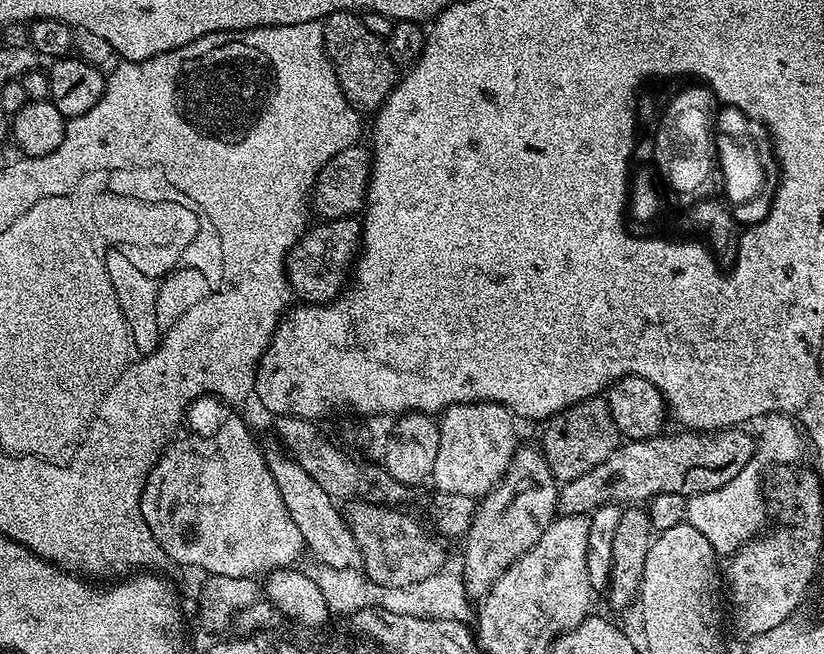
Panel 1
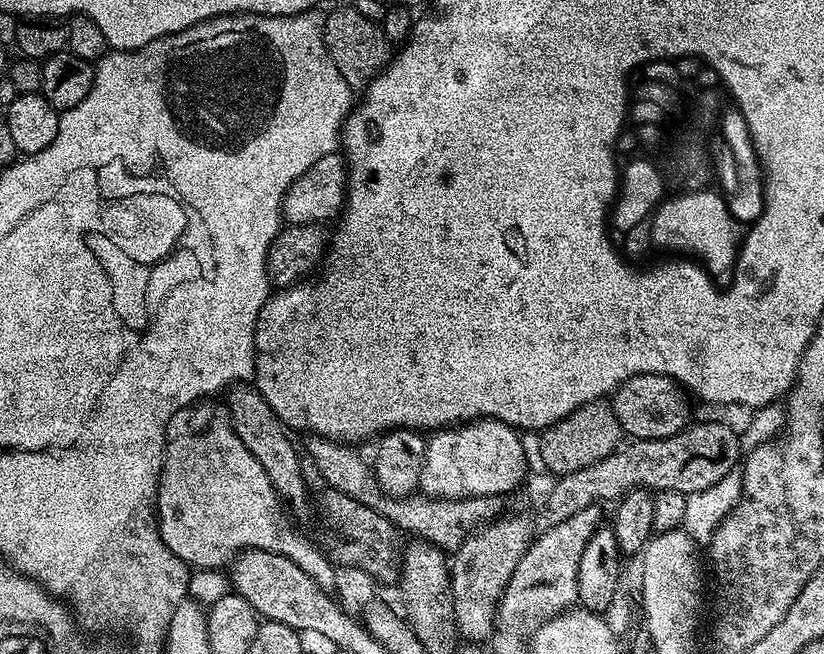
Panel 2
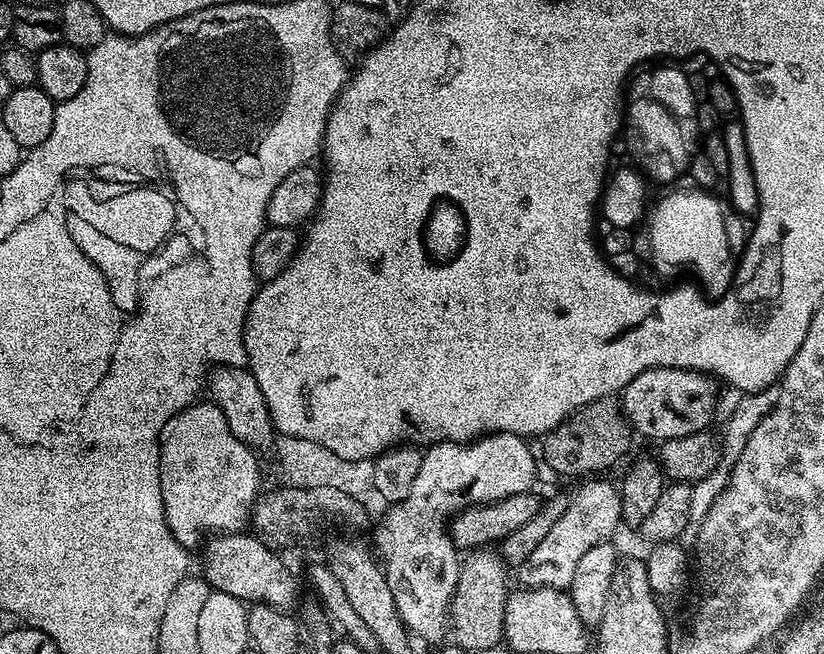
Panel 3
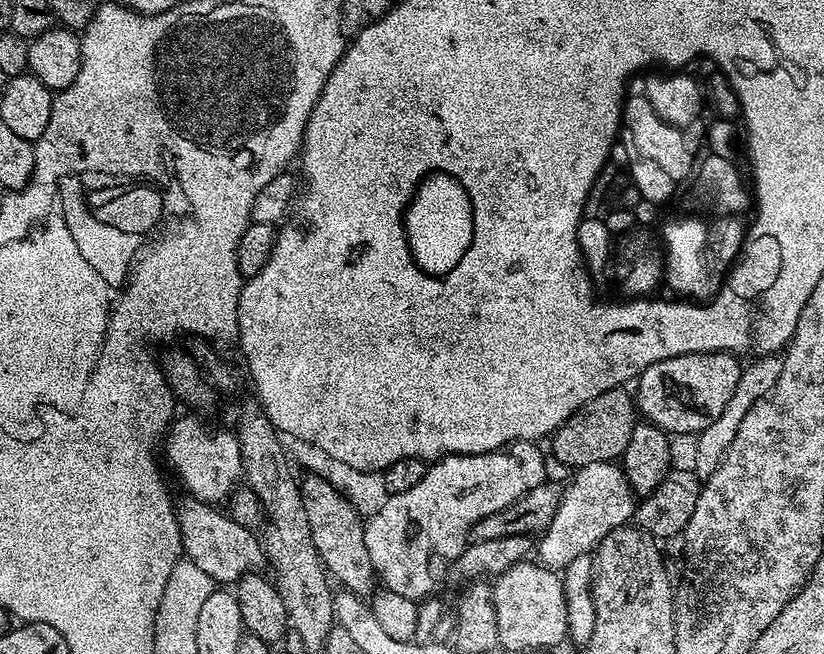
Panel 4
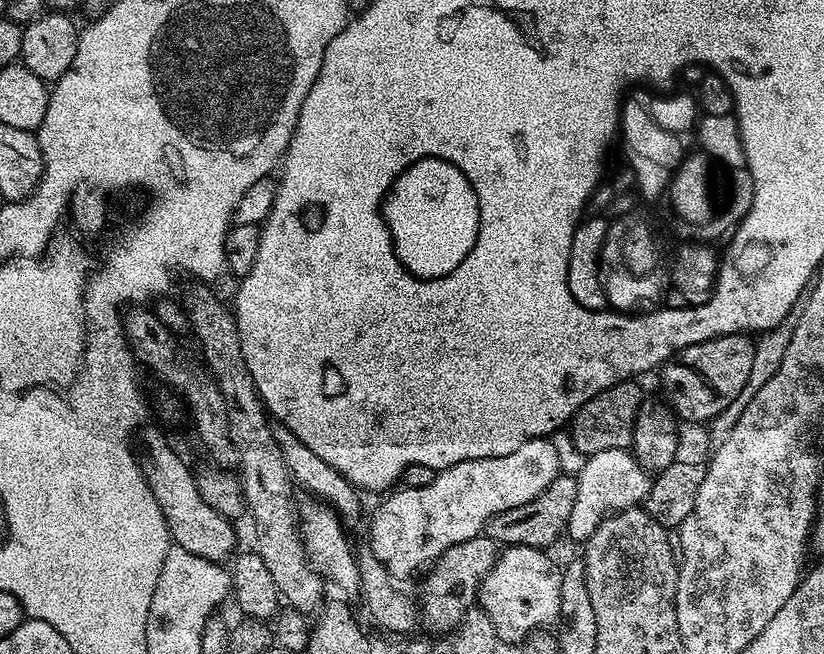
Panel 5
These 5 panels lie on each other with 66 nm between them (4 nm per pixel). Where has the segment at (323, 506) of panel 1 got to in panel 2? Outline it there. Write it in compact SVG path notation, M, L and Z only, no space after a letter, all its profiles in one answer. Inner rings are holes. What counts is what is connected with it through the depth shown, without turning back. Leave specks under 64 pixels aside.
M244 382L233 385L227 391L227 396L226 407L231 414L235 433L238 434L238 438L242 439L242 444L266 470L267 477L270 478L277 495L294 509L304 509L308 502L308 490L298 454L287 436L289 433L285 425L270 410L269 404L253 385Z

